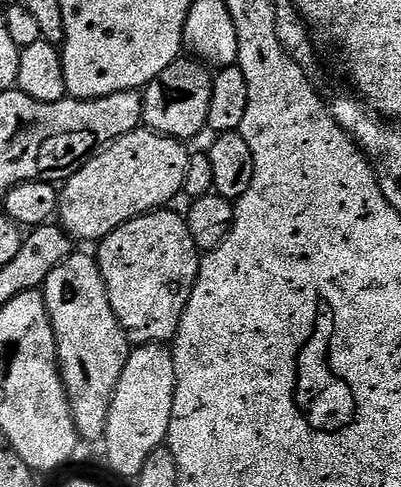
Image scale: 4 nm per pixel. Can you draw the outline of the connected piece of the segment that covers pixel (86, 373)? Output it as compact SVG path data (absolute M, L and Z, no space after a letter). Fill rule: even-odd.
M80 251L71 253L62 263L58 263L58 267L54 267L54 271L50 271L43 283L42 292L46 299L50 323L54 327L60 378L64 380L64 390L68 396L76 431L85 442L99 442L106 431L106 419L112 396L118 387L118 379L122 375L122 367L126 367L126 359L130 352L128 334L124 332L110 307L106 283L100 274L100 262L93 254L91 257L90 254Z

